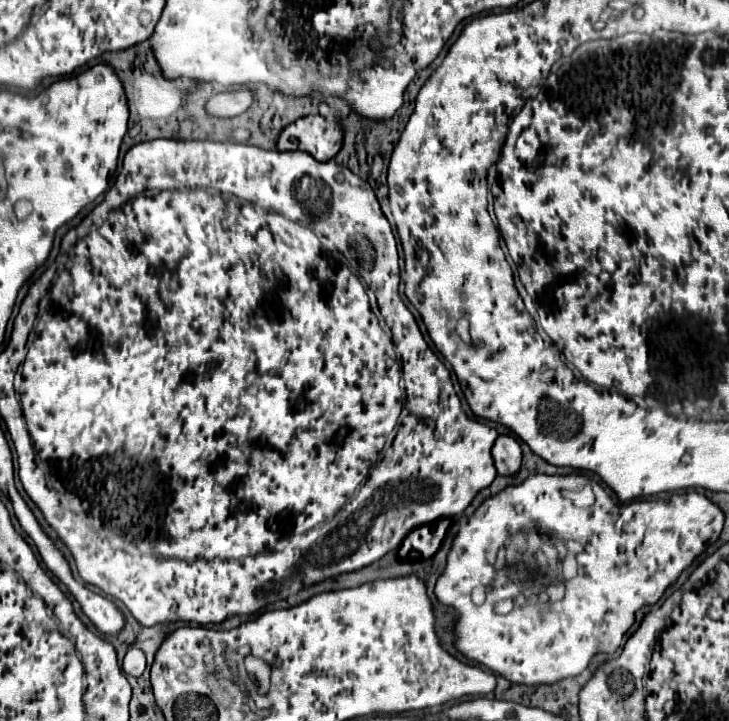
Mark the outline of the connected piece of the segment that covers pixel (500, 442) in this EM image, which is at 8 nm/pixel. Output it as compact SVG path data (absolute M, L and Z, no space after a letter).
M498 436L492 446L492 458L500 476L516 476L522 466L520 444L510 436Z

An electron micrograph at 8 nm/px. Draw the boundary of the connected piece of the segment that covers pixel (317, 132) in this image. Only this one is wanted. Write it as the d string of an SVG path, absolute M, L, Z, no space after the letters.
M320 114L302 116L294 124L286 126L278 138L278 150L310 152L316 160L332 160L340 152L344 142L344 128L340 120L328 124Z

